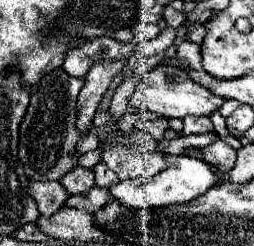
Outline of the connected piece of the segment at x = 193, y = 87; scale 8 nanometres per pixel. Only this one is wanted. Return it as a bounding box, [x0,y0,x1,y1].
[128,46,224,118]

